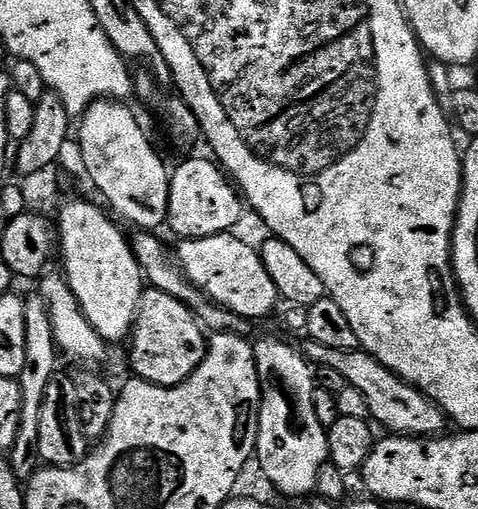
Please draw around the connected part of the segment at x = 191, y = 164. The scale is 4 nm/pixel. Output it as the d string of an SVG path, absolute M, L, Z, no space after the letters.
M211 157L208 158L188 158L177 170L171 171L166 226L177 234L177 239L205 238L235 231L246 211L245 203L229 175Z

